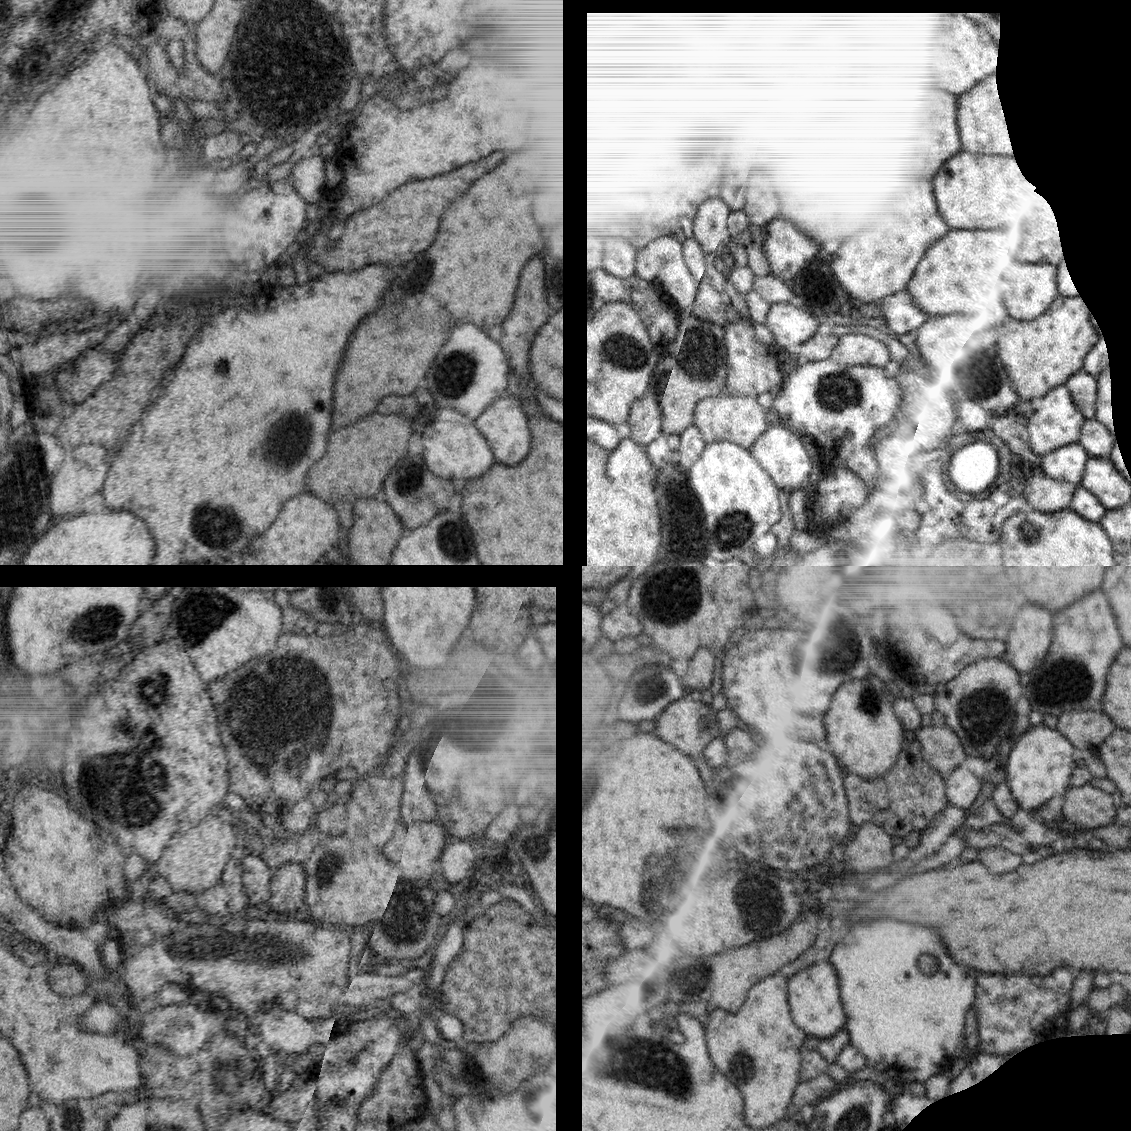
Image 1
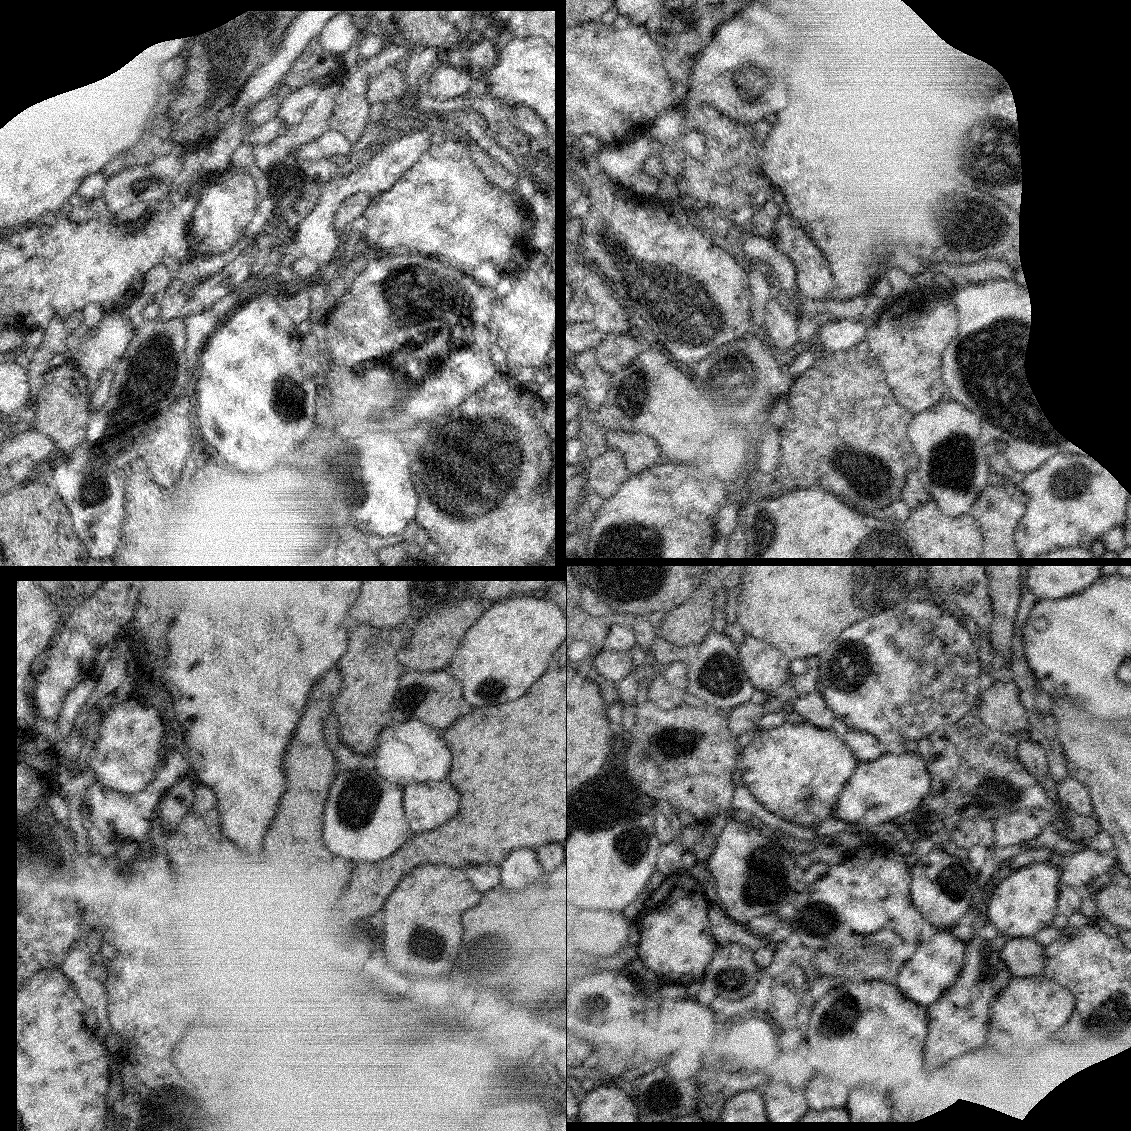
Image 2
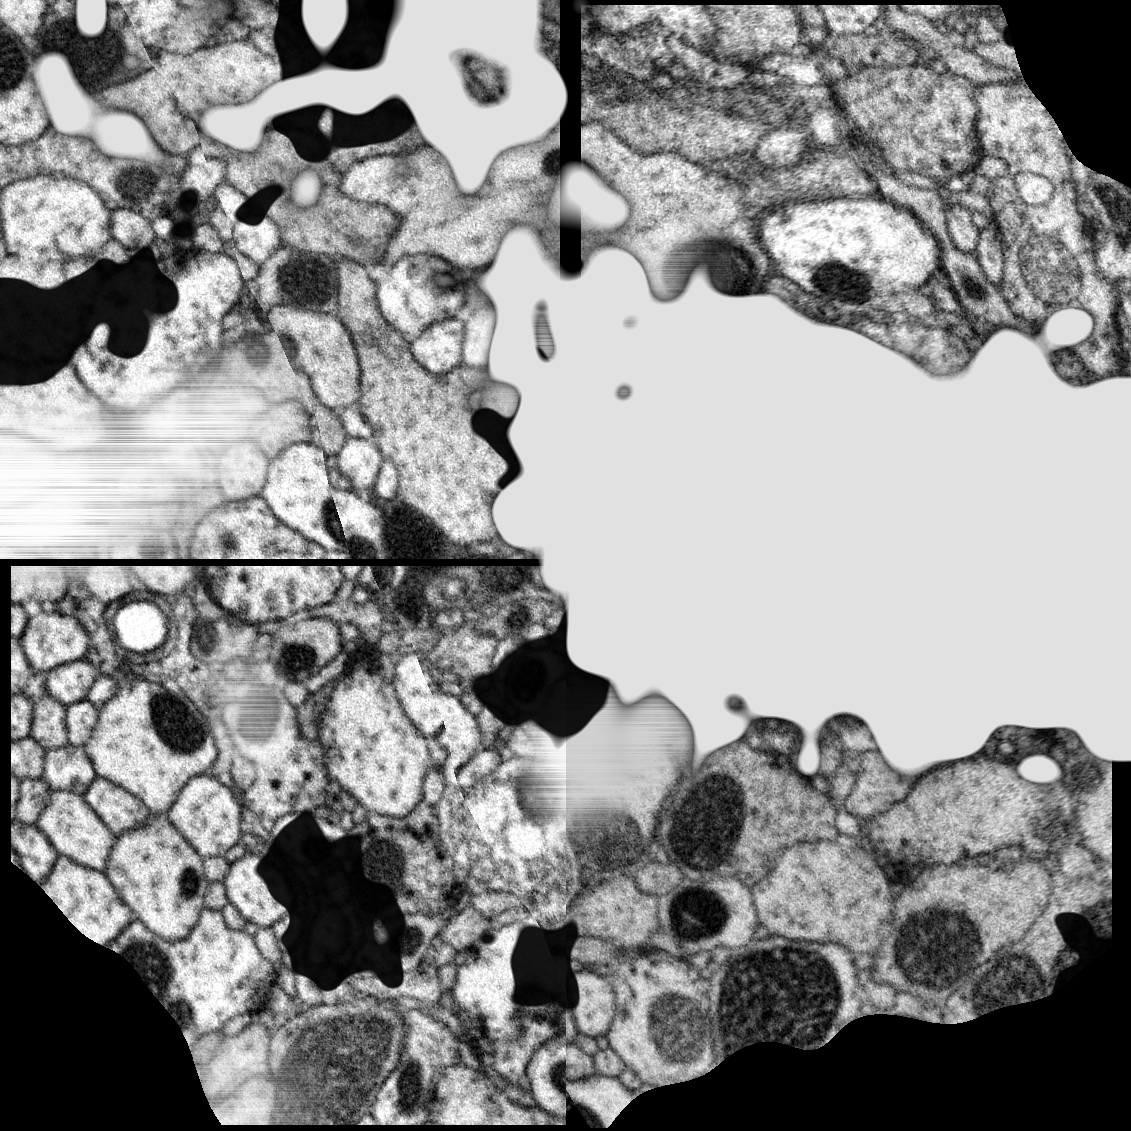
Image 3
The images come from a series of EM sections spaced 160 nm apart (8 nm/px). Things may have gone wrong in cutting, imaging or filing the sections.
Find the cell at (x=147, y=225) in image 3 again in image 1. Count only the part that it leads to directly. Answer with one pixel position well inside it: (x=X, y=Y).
(x=711, y=224)

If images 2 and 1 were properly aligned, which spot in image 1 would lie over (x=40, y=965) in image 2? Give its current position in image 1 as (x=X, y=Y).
(x=395, y=37)

